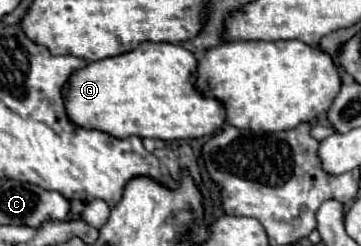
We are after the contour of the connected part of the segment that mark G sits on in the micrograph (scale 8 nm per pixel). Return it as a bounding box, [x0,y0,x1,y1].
[65,41,225,141]

